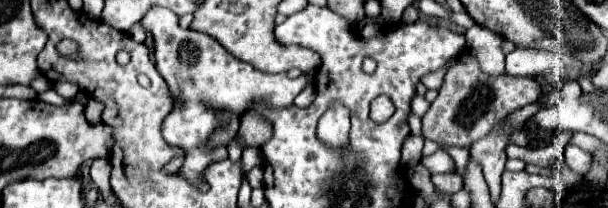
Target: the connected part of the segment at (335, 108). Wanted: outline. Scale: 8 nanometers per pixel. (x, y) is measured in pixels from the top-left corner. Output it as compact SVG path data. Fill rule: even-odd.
M332 104L320 118L316 136L332 150L350 146L350 114L342 104Z

